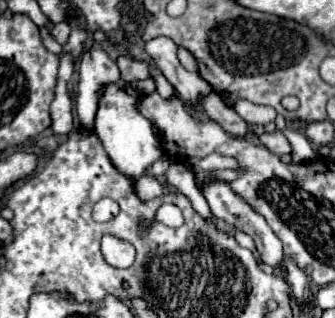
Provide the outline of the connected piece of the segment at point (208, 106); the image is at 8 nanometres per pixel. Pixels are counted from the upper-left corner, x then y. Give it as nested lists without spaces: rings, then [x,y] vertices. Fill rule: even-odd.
[[[212,92],[210,96],[206,96],[206,98],[202,100],[202,106],[204,106],[204,112],[206,112],[216,124],[220,124],[228,134],[232,134],[232,136],[236,136],[236,138],[244,138],[244,136],[250,134],[250,128],[248,128],[246,120],[242,120],[232,108],[228,108],[216,92]]]

